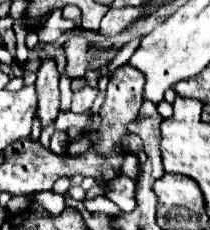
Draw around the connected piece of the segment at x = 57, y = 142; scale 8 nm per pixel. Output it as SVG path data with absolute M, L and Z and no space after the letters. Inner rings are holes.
M53 133L49 149L51 149L55 155L65 155L65 153L67 153L67 145L69 145L67 133Z

